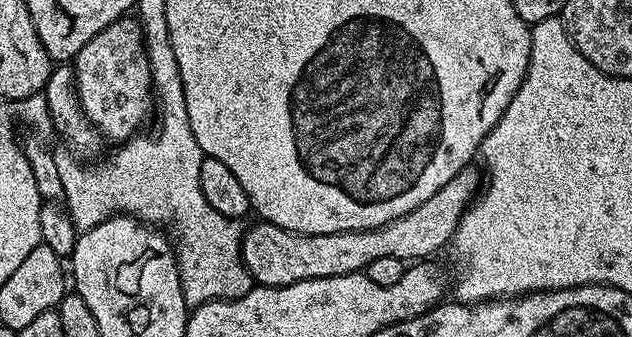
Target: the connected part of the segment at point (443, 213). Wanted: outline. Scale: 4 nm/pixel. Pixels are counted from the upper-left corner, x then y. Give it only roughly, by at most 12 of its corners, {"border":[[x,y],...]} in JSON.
{"border":[[457,171],[387,225],[305,235],[260,220],[243,234],[255,285],[285,287],[446,250],[481,192]]}

